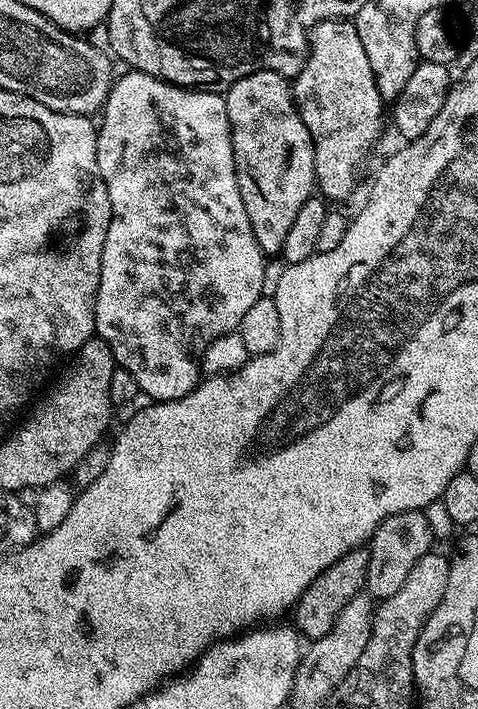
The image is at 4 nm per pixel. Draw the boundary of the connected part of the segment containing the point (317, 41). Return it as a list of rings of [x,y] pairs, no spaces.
[[[351,19],[327,20],[312,29],[308,41],[308,57],[291,85],[296,108],[300,111],[302,122],[306,122],[306,130],[310,130],[319,195],[328,202],[344,200],[355,190],[356,179],[380,136],[380,123],[386,120],[385,97],[378,90],[374,70],[370,70],[370,58],[366,58],[362,38],[358,38],[358,30]]]

